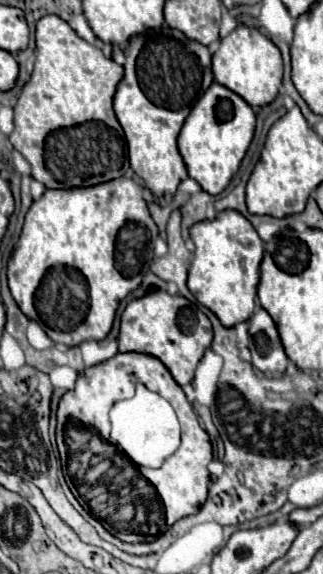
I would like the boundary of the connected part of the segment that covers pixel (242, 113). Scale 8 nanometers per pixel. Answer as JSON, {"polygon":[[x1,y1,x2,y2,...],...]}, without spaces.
{"polygon":[[213,82,201,100,195,104,179,132,179,152,185,160,187,172,209,194,219,194,237,172,255,132,253,108,227,86]]}

